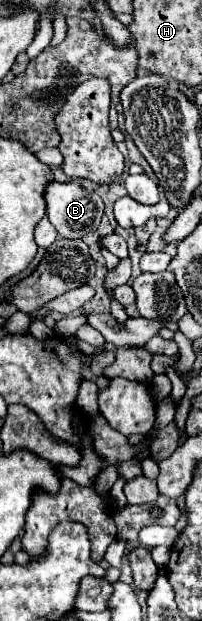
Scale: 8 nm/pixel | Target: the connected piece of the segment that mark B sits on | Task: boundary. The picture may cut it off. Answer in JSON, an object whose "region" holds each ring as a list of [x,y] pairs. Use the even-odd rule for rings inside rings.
{"region":[[[77,183],[47,185],[47,215],[61,237],[81,239],[97,231],[103,217],[103,201],[97,193],[83,189]]]}

